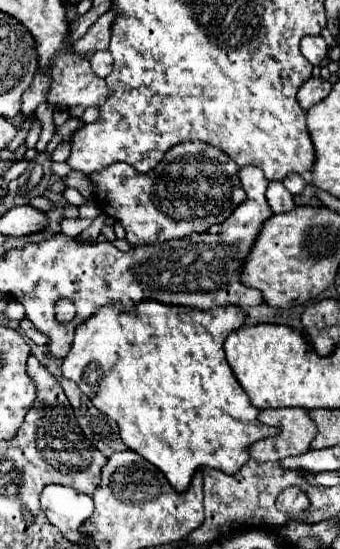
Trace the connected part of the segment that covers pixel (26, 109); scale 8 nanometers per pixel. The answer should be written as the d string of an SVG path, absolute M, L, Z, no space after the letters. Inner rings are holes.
M37 71L31 87L23 93L23 101L21 101L21 113L27 119L31 119L39 107L39 103L45 101L45 93L49 89L49 83L51 83L51 77L45 75L43 71Z

